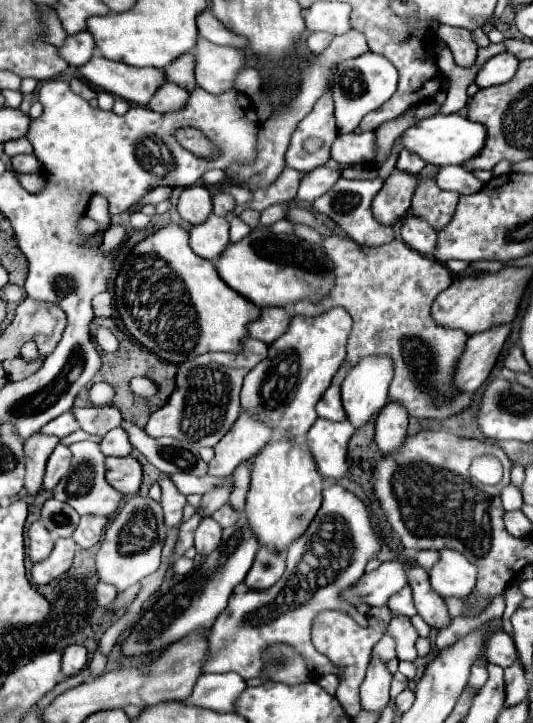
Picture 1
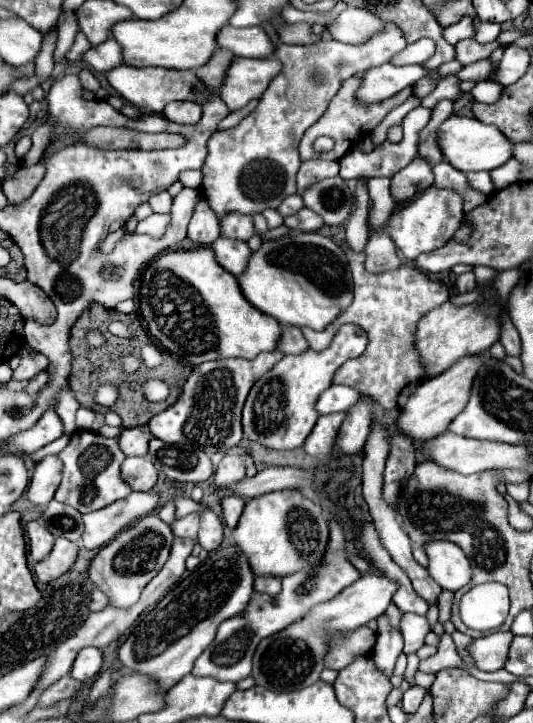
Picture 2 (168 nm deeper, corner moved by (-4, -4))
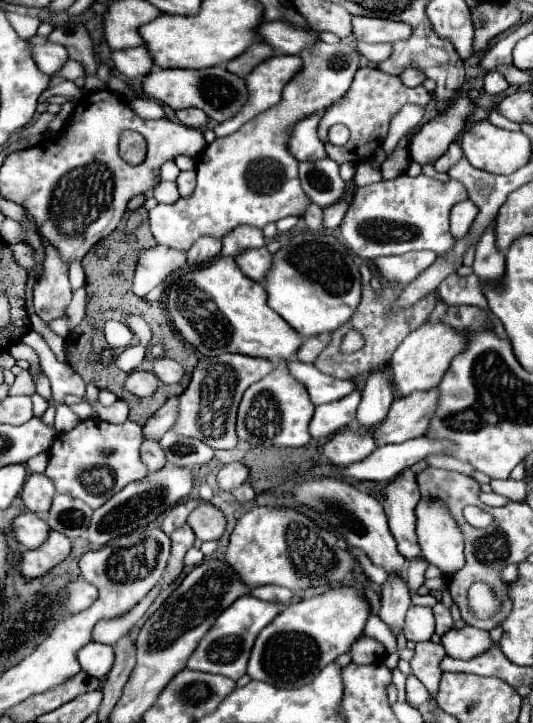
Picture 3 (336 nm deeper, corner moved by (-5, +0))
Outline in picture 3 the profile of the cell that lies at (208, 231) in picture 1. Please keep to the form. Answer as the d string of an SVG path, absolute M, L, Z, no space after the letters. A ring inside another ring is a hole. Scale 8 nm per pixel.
M253 248L253 250L241 252L235 260L245 276L253 278L255 282L265 282L271 258L273 254L267 248Z

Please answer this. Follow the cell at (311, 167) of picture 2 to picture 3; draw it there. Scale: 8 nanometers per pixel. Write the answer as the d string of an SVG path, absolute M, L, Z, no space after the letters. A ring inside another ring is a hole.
M325 110L309 114L291 128L287 148L297 160L321 160L327 156L325 146L321 144L319 136L317 136L317 126L321 122L323 112Z

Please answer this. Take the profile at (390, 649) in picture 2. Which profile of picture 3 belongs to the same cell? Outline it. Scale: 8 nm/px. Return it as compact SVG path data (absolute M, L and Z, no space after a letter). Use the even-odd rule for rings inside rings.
M389 576L387 582L381 586L381 612L379 618L391 626L393 634L403 628L405 612L411 606L409 588L403 576Z

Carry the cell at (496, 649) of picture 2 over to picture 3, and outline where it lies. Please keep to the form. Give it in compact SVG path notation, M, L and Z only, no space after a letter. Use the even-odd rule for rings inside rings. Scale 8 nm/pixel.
M463 626L463 628L453 628L441 636L441 644L451 658L461 658L469 660L479 656L481 652L489 650L493 640L489 632L473 628L473 626Z

